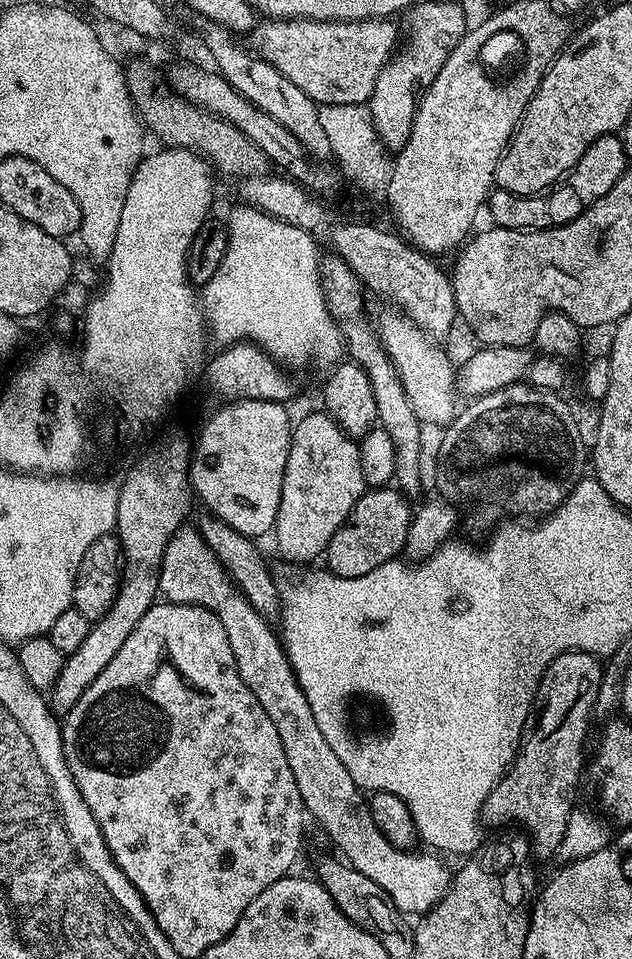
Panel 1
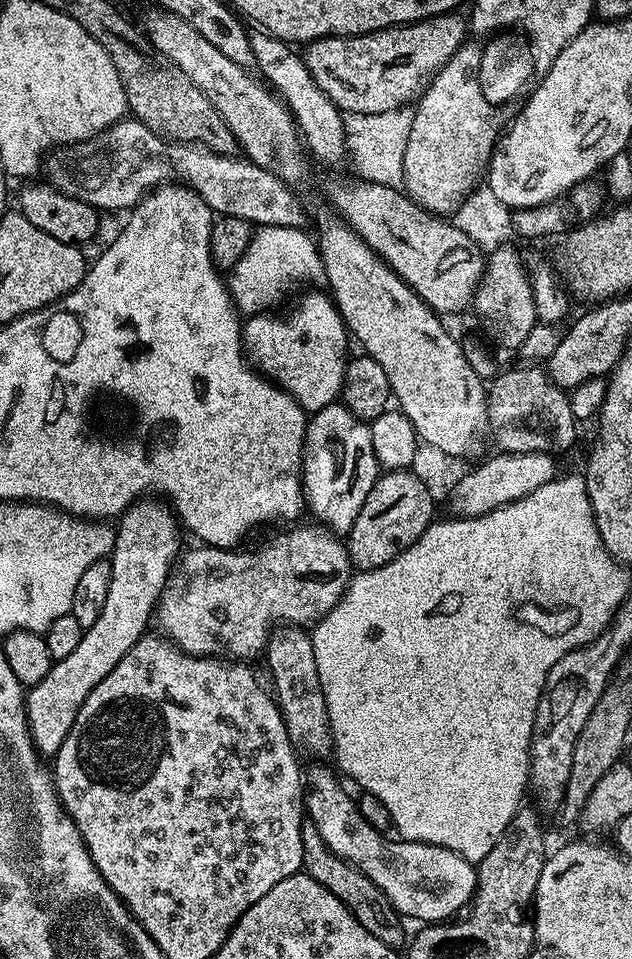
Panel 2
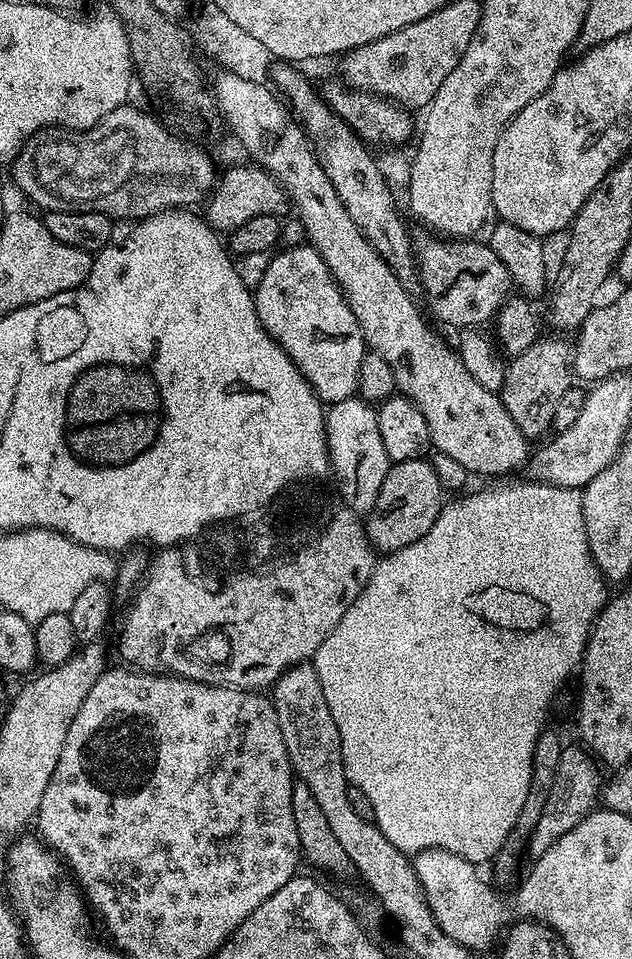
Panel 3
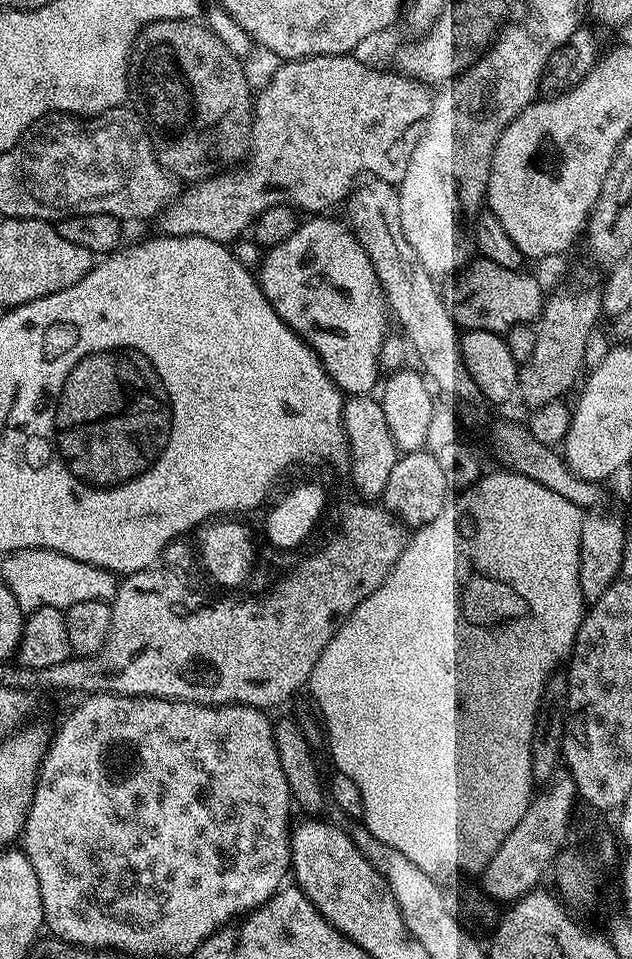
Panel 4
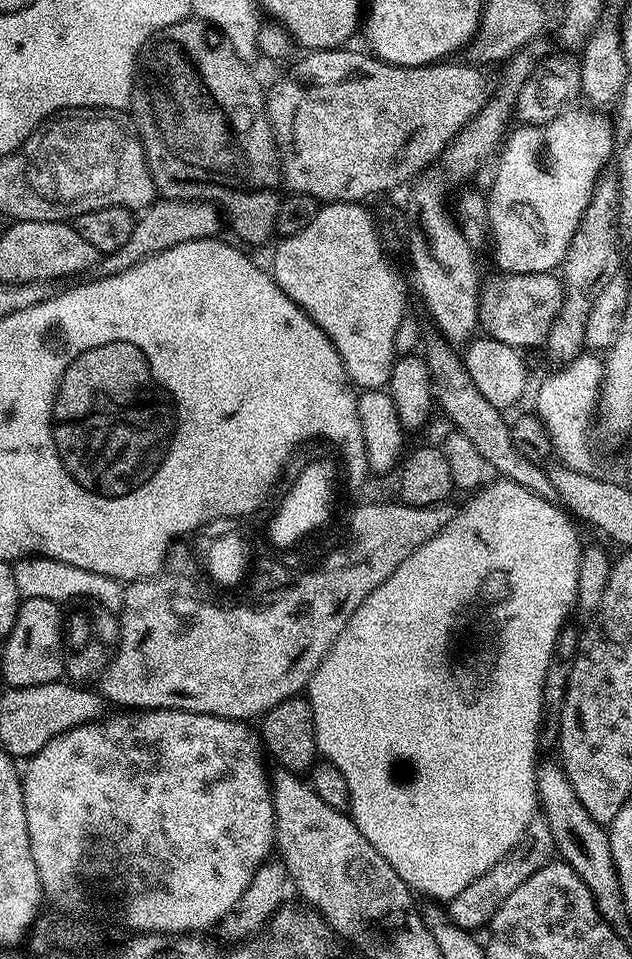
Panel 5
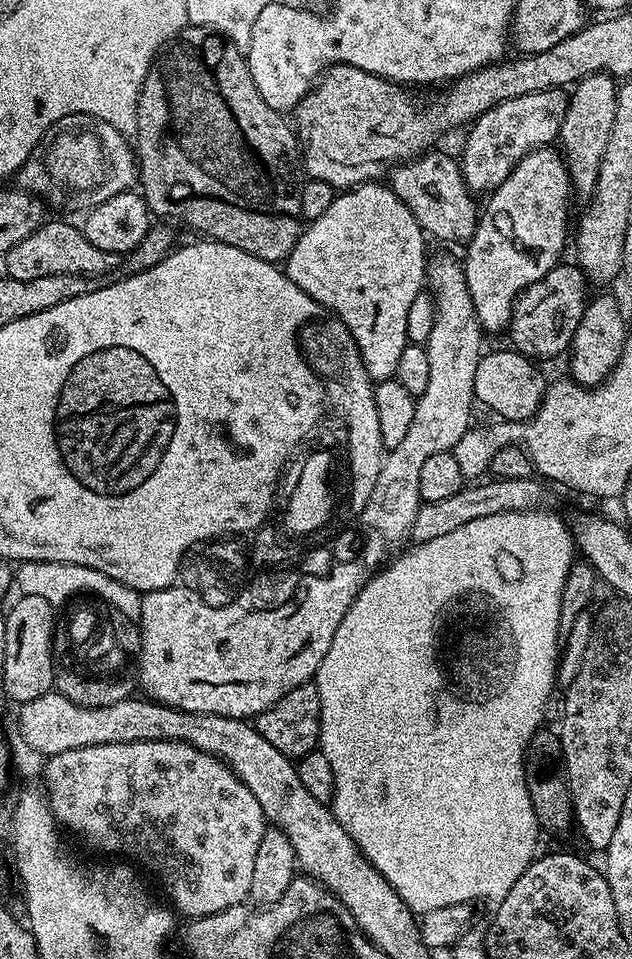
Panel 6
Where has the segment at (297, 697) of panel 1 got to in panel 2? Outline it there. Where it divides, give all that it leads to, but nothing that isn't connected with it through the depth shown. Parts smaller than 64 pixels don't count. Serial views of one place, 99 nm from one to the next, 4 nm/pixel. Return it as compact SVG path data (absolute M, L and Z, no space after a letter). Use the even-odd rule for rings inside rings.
M324 766L312 767L316 768L309 772L307 769L306 791L302 796L307 819L318 826L322 842L326 842L338 858L353 864L382 890L397 913L400 911L412 920L424 920L420 922L447 922L471 905L472 894L476 891L476 873L469 860L442 846L403 838L384 840L385 833L362 818L359 803L336 781L337 773L320 768Z

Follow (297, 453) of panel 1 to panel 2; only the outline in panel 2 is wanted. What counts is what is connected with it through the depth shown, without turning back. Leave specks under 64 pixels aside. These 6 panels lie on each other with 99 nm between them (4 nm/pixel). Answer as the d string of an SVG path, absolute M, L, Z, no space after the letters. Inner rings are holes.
M343 402L326 406L307 417L300 475L302 500L307 511L308 508L312 511L316 519L313 521L337 534L347 534L381 472L381 466L374 458L369 425L356 417Z

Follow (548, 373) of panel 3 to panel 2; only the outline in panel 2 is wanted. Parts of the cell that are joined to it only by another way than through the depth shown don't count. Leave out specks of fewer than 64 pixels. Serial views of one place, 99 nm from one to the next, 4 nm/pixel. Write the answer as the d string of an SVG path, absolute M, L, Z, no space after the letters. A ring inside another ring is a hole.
M520 366L524 368L512 368L509 372L501 371L499 375L495 377L487 385L486 395L488 398L488 424L490 427L490 436L491 439L496 439L496 444L501 453L520 453L520 452L534 452L540 449L543 449L545 446L547 451L552 454L559 454L558 452L562 451L563 448L568 448L571 446L572 442L576 438L576 428L578 428L577 421L572 419L572 415L570 414L570 406L568 405L568 398L565 392L565 389L558 387L554 381L548 377L547 371L543 367L540 366Z

